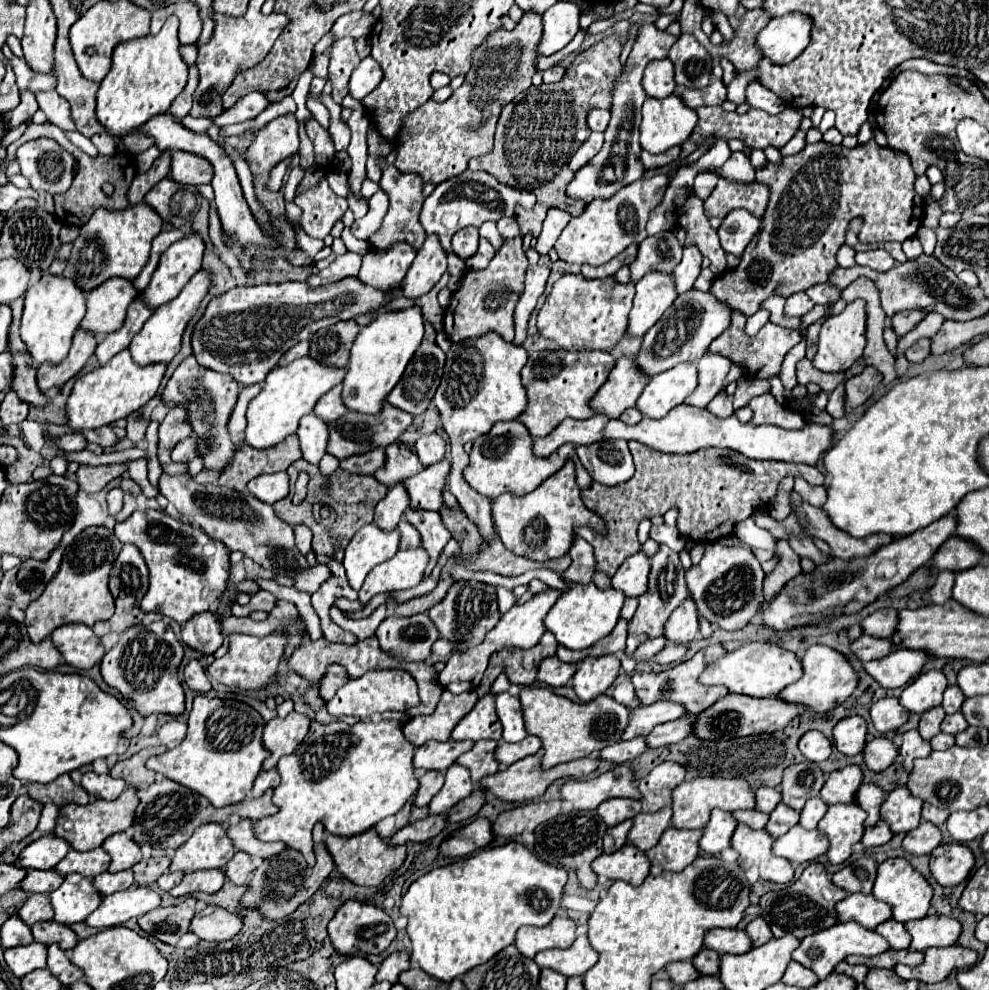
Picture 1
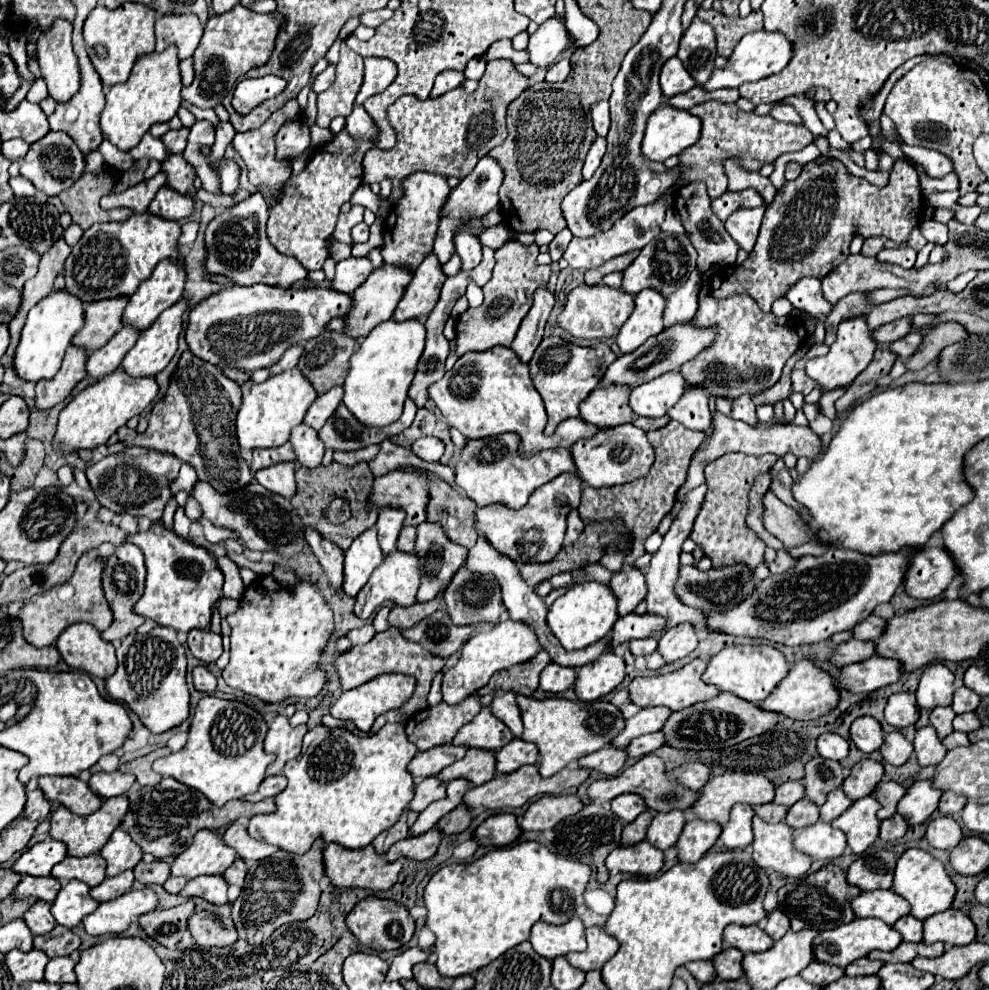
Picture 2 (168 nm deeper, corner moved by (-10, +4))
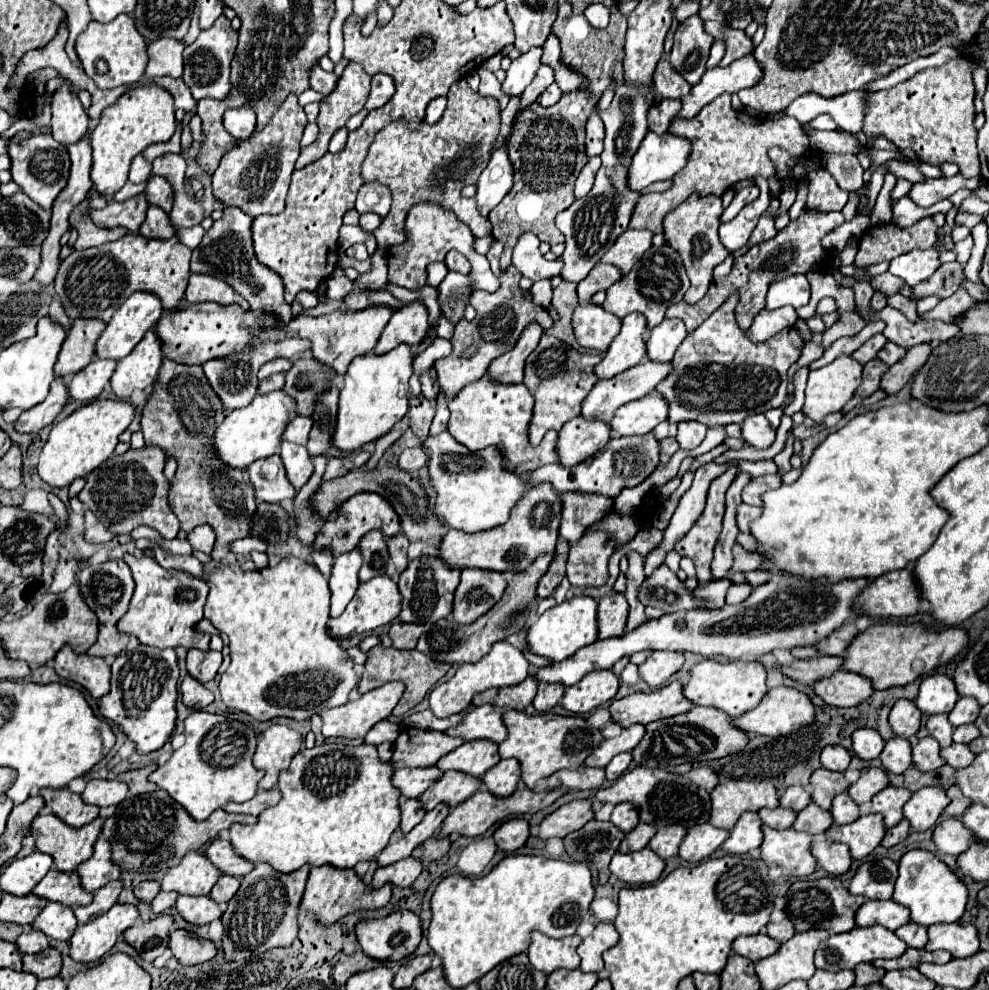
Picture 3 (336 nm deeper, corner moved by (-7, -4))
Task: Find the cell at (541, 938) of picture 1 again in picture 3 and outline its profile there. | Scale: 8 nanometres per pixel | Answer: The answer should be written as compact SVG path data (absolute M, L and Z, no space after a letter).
M533 931L527 955L533 967L543 973L551 973L559 967L577 969L579 955L575 949L579 943L581 943L579 935L571 935L565 939L551 939L539 931Z

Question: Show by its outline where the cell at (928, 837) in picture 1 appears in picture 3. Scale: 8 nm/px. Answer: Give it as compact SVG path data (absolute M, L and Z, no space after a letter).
M947 817L933 831L933 843L943 855L961 855L971 845L973 833L959 821Z

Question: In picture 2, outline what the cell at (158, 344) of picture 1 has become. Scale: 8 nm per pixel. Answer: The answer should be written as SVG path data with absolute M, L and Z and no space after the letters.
M178 301L166 309L150 329L146 329L136 345L126 353L120 369L130 377L150 377L160 373L178 349L178 337L182 331L182 315L186 301Z

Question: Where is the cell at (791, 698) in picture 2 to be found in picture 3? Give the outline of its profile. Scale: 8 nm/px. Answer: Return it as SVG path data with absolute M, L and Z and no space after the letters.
M781 685L781 687L771 689L755 709L751 709L751 711L743 713L741 717L733 719L733 723L739 729L747 731L747 733L759 733L759 735L769 735L769 737L779 737L779 735L793 733L793 731L797 731L797 729L801 729L805 725L811 725L813 717L815 717L815 711L817 711L817 707L813 705L813 701L805 693L797 691L795 687Z

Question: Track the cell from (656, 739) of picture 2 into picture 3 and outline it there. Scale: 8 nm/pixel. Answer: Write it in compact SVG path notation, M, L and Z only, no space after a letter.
M629 751L615 755L613 761L605 767L607 779L609 779L609 781L615 781L617 777L621 777L621 775L627 771L627 765L629 765Z

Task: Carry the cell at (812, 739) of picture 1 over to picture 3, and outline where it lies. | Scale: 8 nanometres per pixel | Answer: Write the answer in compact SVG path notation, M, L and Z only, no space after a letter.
M827 745L823 751L821 751L821 765L829 771L845 771L847 765L851 761L851 755L845 747L841 745Z

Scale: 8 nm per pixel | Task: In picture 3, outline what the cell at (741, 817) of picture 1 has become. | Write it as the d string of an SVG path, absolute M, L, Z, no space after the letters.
M775 807L775 809L761 809L759 817L763 821L763 825L773 827L773 829L789 829L797 817L795 811L791 809L783 809L783 807Z

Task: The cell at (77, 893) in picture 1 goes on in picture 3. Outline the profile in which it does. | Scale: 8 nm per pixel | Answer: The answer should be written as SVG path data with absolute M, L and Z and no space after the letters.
M49 901L39 917L33 921L33 927L43 931L51 939L69 941L77 927L77 917L73 909L69 909L69 905L57 905L55 901Z

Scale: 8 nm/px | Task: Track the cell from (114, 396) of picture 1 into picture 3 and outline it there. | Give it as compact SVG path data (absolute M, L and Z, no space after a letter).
M95 399L73 411L67 419L53 425L37 465L41 479L53 487L65 487L71 485L75 477L89 475L113 453L115 445L119 443L117 437L127 431L127 427L135 419L135 413L137 407L131 401Z

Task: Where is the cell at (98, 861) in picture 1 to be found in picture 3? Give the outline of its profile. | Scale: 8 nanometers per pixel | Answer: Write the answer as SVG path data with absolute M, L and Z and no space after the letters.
M49 869L49 873L33 889L33 895L45 897L49 901L59 901L69 907L89 905L93 901L93 893L85 891L83 885L79 885L79 875L75 871L61 873L59 869Z

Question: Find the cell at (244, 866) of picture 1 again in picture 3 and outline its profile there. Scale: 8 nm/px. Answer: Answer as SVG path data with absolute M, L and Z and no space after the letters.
M221 875L221 879L215 883L215 887L211 889L209 895L211 895L219 905L223 905L223 903L227 903L227 901L237 893L237 889L239 889L239 879L237 879L237 877Z

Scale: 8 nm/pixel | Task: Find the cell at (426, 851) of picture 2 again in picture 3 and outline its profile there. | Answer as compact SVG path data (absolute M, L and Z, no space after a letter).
M405 857L393 865L387 865L387 867L379 867L373 875L373 887L381 887L385 885L387 881L391 881L393 885L399 885L399 887L409 887L417 875L421 873L423 869L423 863L419 863L415 857Z

